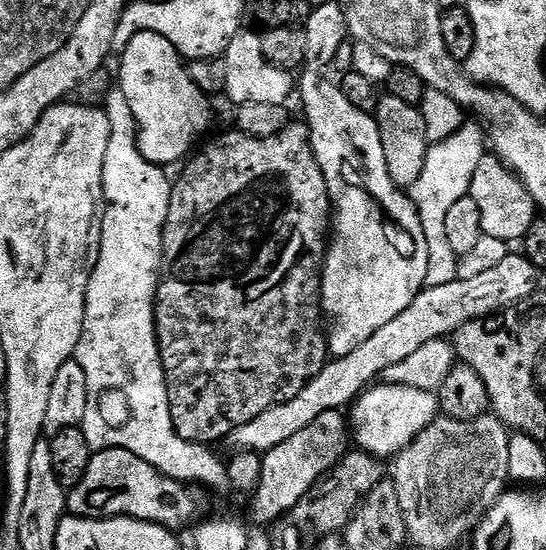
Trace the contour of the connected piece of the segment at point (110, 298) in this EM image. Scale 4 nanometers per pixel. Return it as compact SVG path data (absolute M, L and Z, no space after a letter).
M129 132L123 136L119 136L119 133L112 134L109 144L109 150L106 152L103 158L102 173L100 175L99 189L103 198L103 195L107 201L107 207L103 213L101 213L99 219L99 234L101 233L101 241L97 243L97 254L99 255L93 266L90 268L86 287L86 305L84 313L84 327L82 331L82 337L78 343L77 352L75 354L75 361L82 367L82 371L86 377L86 413L81 424L81 430L85 437L85 442L90 450L103 451L105 448L124 448L129 451L133 456L137 456L141 460L145 460L151 467L155 467L162 475L167 479L175 480L178 483L184 485L192 485L191 483L199 482L203 485L209 485L213 490L219 493L231 493L232 485L230 483L230 477L228 473L228 464L222 459L222 461L211 451L206 444L193 443L185 441L176 431L176 427L173 425L171 406L169 405L168 389L166 375L164 373L164 365L160 359L159 342L156 337L155 331L155 295L158 291L159 274L161 271L160 265L162 264L162 246L163 246L163 224L166 222L166 214L163 202L168 200L170 196L170 181L167 181L166 173L160 166L154 165L148 162L140 153L140 149L137 146L136 134Z

